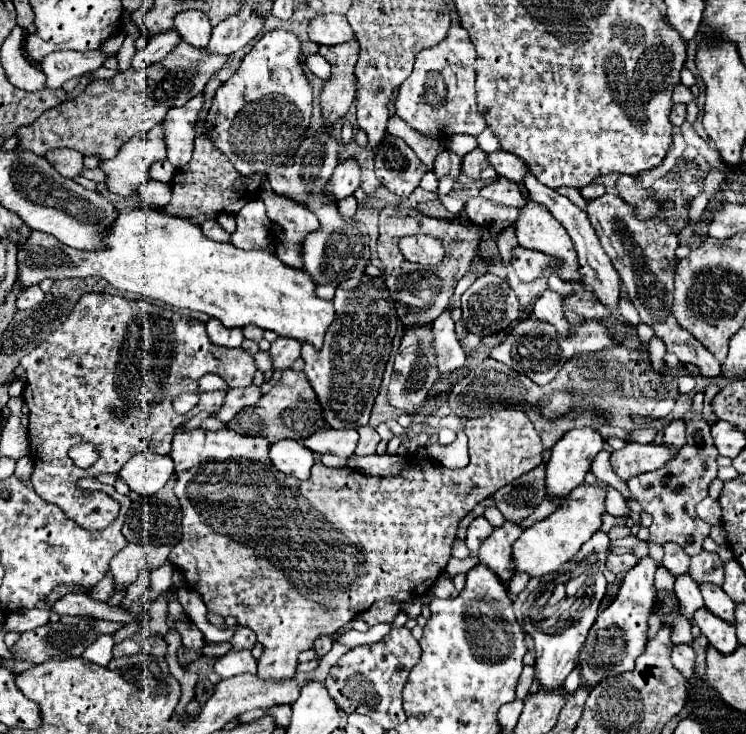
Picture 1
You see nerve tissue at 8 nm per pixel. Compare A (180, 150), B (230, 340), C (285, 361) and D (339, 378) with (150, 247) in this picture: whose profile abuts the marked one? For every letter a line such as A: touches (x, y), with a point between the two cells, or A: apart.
A: apart
B: touches (225, 325)
C: touches (290, 338)
D: touches (325, 332)

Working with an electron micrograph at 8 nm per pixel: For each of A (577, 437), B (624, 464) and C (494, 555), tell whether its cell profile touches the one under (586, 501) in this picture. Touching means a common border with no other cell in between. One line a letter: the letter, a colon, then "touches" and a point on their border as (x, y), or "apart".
A: touches (571, 490)
B: apart
C: touches (512, 551)

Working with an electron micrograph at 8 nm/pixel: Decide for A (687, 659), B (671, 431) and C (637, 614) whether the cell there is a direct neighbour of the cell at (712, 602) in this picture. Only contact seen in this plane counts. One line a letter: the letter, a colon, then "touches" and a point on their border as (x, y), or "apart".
A: apart
B: apart
C: apart

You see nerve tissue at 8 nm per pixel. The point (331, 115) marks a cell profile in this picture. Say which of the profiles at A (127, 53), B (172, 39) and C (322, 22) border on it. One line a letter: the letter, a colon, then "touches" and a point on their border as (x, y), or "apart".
A: apart
B: apart
C: touches (337, 43)

